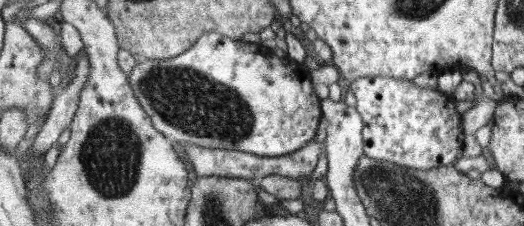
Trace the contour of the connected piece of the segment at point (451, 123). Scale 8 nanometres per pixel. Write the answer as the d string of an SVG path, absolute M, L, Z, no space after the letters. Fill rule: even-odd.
M365 76L355 79L350 90L356 97L356 108L364 122L364 153L371 159L393 162L416 170L433 170L449 165L459 155L459 115L453 109L453 99L431 88L418 87L411 80L389 76Z

